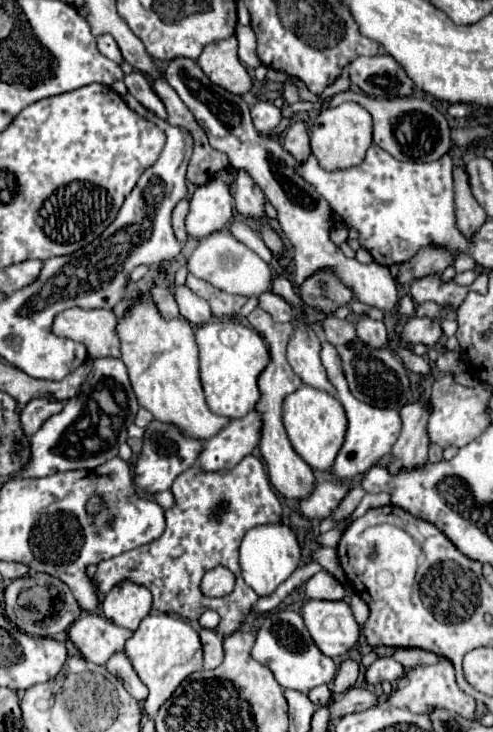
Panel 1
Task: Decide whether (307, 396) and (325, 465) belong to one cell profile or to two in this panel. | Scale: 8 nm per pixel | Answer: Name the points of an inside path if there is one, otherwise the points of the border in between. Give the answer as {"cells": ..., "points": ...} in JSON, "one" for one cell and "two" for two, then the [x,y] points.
{"cells":"one","points":[[303,428],[319,464]]}

